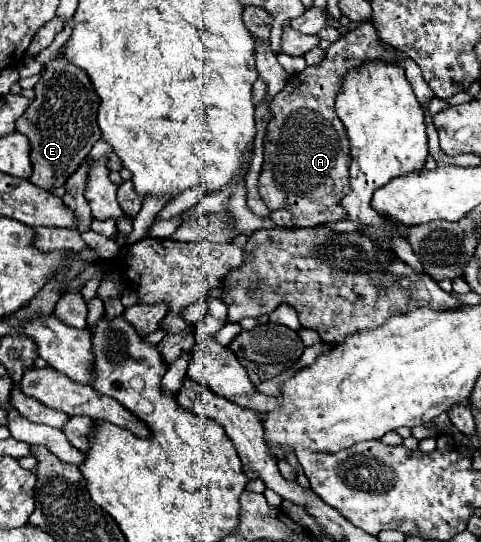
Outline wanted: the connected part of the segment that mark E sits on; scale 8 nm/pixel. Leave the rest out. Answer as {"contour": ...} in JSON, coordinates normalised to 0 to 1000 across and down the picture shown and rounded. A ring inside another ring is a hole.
{"contour":[[[112,105],[83,131],[83,149],[71,157],[71,186],[50,212],[33,223],[33,242],[62,256],[62,334],[91,349],[129,345],[137,327],[154,319],[170,293],[183,290],[191,268],[208,256],[208,234],[200,227],[208,183],[175,127],[158,124],[133,105]]]}

